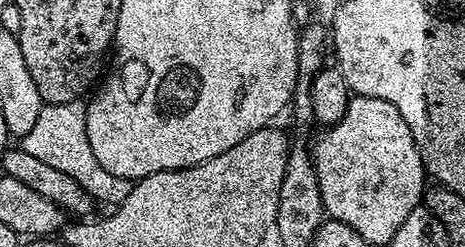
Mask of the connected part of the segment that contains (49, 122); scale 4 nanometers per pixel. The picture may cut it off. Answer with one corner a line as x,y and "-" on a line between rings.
83,101
57,106
45,104
34,128
30,128
22,142
22,148
30,152
30,156
50,164
50,168
58,168
58,172
66,172
66,176
74,176
74,180
78,180
78,184
82,184
84,191
97,203
109,202
109,207
115,208
122,200
126,200
126,196
130,196
133,183
127,178
106,172
106,168
94,160
94,152
90,152
90,140
86,136
86,106

